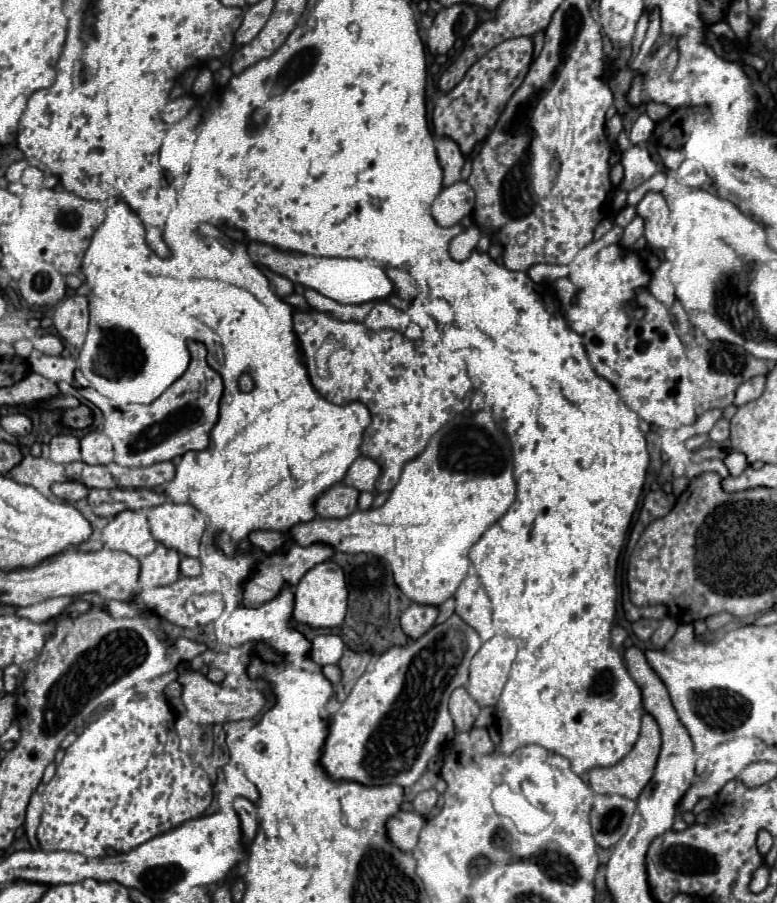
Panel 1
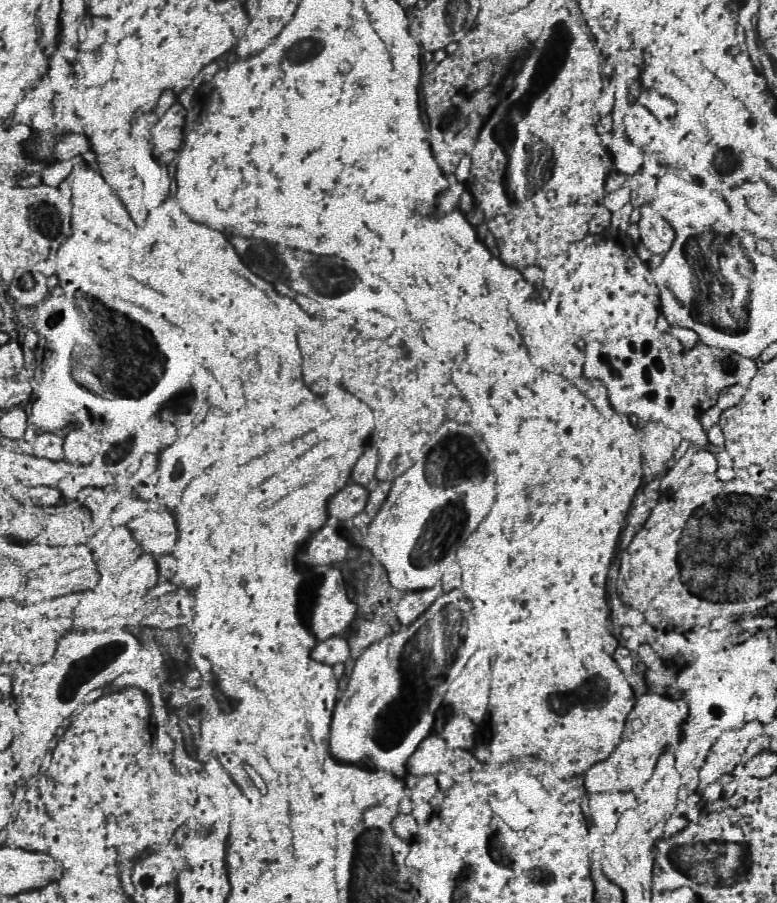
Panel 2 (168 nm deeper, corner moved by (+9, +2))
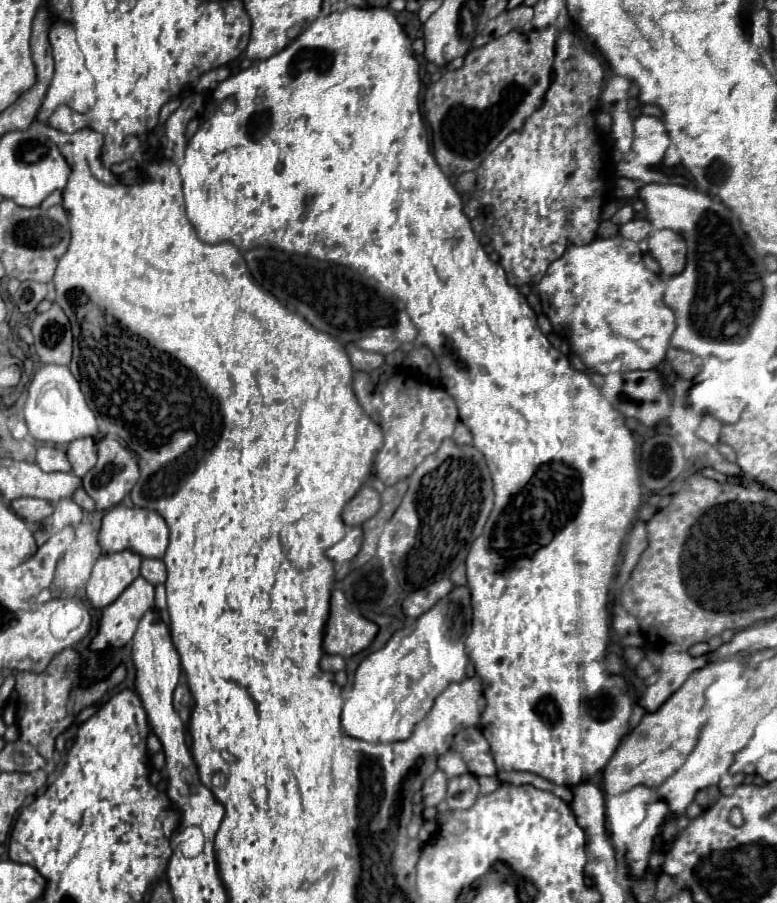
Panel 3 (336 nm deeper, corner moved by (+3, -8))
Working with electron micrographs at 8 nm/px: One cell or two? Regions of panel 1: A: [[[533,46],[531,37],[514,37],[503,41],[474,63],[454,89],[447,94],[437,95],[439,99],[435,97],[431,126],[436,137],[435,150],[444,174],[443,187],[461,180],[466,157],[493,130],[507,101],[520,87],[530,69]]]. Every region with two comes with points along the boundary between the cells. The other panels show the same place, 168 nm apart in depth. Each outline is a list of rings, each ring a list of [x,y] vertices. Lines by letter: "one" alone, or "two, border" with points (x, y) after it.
A: two, border (436, 138), (443, 135), (452, 138), (466, 156)

